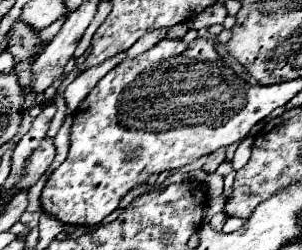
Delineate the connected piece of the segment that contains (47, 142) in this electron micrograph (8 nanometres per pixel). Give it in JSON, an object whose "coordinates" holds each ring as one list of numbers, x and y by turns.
{"coordinates":[[43,137,41,139,41,147,37,147,29,157,27,157,27,165,23,175,17,181,17,189,29,189,31,185,37,183,37,179,47,171,47,167,51,165,51,161,55,159,55,145,53,139]]}

